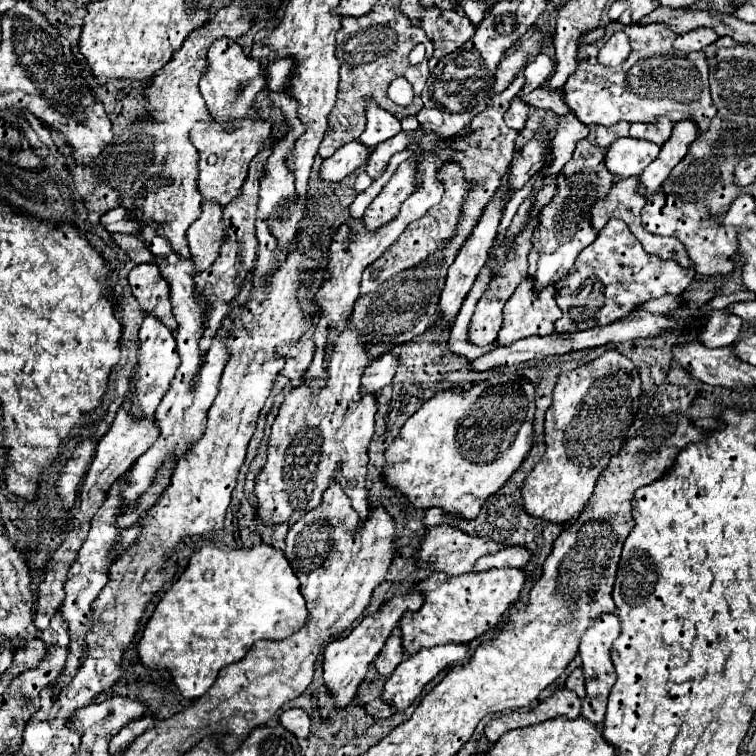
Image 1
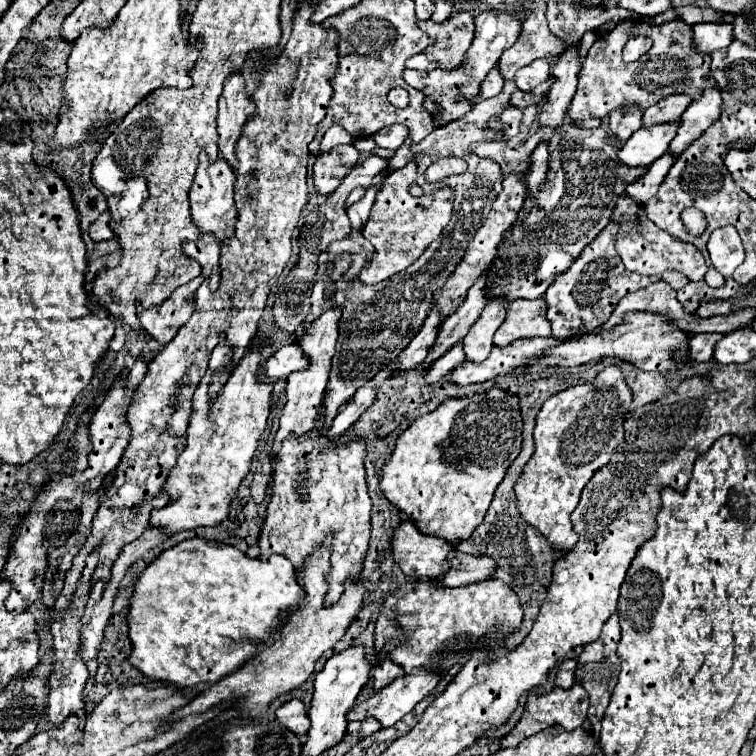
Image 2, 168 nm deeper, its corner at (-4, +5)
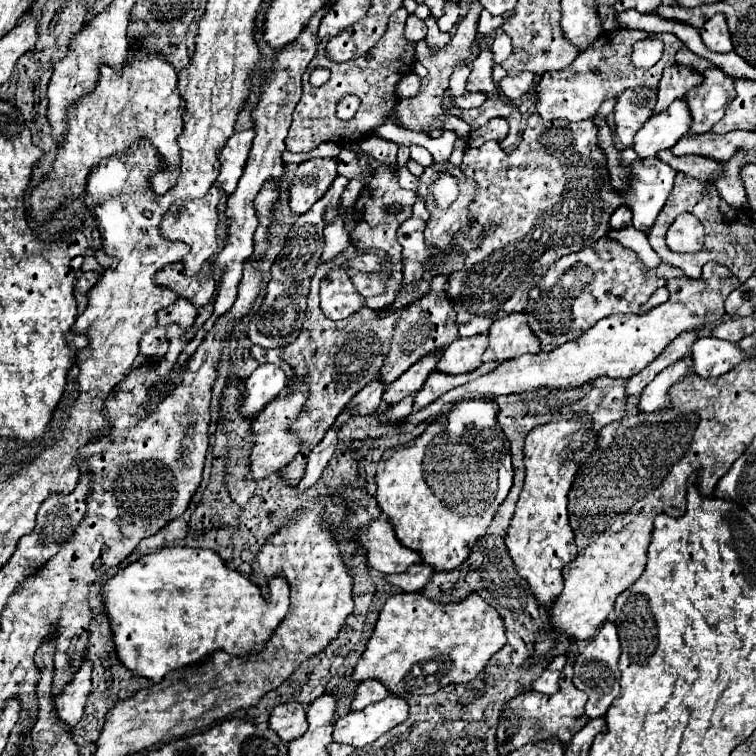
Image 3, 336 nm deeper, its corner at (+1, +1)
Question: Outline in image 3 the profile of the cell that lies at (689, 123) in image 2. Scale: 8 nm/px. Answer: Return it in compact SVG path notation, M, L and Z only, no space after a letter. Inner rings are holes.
M709 66L703 72L703 82L687 94L687 102L693 114L691 134L703 134L717 124L723 114L725 106L733 100L733 78L725 74L717 66Z

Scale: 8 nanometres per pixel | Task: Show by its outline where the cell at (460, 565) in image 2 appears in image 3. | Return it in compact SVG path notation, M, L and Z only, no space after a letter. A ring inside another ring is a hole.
M415 564L411 566L405 574L395 574L395 576L385 576L385 580L397 588L401 588L403 592L417 592L425 586L425 582L433 576L433 568L423 566L423 564Z

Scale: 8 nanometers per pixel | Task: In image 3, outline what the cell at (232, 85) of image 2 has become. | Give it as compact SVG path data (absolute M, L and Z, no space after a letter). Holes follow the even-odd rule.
M245 130L245 132L235 132L227 144L223 146L221 154L219 154L219 162L221 162L221 172L217 178L217 184L221 186L221 190L229 196L241 174L243 174L243 166L247 162L249 150L251 150L251 142L253 142L253 130Z

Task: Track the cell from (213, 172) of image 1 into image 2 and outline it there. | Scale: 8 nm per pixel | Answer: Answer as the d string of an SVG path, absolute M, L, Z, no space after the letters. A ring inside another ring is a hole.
M206 152L200 154L200 166L196 170L194 184L190 188L190 210L200 232L212 232L216 234L218 240L234 236L234 226L238 220L238 208L234 200L234 194L236 194L234 182L236 182L236 174L222 156L218 160L210 160Z

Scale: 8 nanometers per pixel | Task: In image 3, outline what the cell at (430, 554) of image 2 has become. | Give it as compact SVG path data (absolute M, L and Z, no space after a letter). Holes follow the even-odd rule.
M377 518L357 534L357 542L365 546L365 556L369 568L375 568L383 574L405 572L411 564L417 564L421 558L417 552L405 548L393 532L393 526L387 518Z

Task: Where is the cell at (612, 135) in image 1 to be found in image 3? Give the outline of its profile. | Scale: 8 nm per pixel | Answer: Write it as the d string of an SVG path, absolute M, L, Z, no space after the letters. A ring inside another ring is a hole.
M637 88L637 90L625 90L617 98L615 106L615 124L617 124L617 138L623 146L633 144L633 136L637 130L647 122L649 116L653 116L653 106L657 102L657 92L649 88Z

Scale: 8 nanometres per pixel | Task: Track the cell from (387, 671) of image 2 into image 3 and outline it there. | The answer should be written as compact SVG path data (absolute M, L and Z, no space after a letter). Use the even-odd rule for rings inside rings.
M365 680L355 690L355 698L351 702L351 710L363 710L365 706L381 702L383 698L387 698L385 686L381 682L377 682L377 680Z

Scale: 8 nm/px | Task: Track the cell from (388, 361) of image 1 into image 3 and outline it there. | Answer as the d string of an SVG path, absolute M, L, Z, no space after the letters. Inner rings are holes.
M331 428L331 430L327 430L321 444L317 448L313 448L313 452L309 454L305 474L303 474L303 478L301 478L299 486L297 486L299 492L307 492L321 478L321 472L325 470L327 462L331 460L333 452L335 452L335 446L337 446L337 430Z

